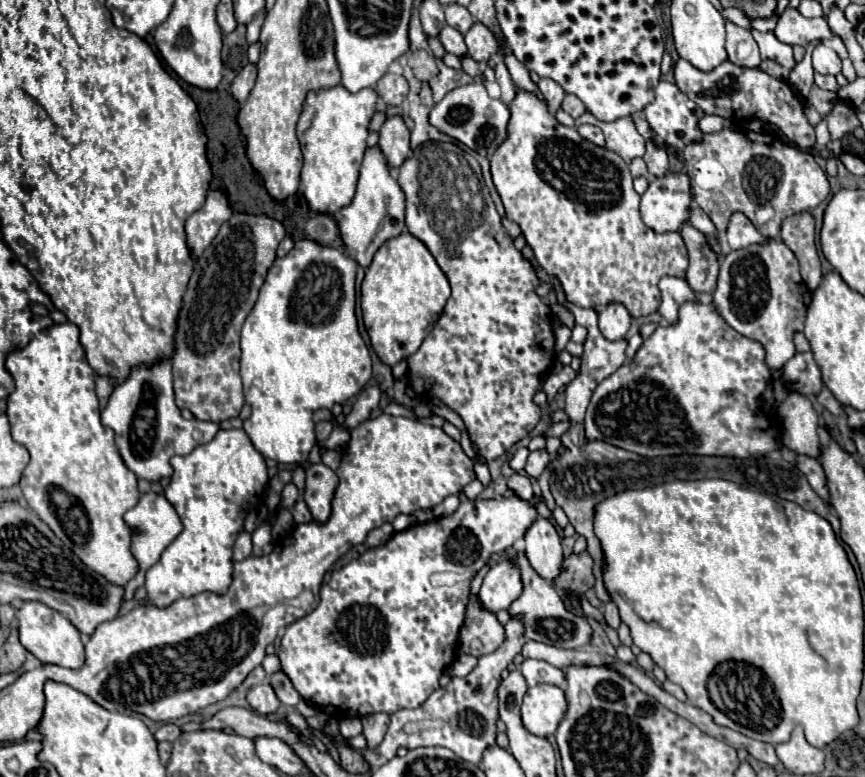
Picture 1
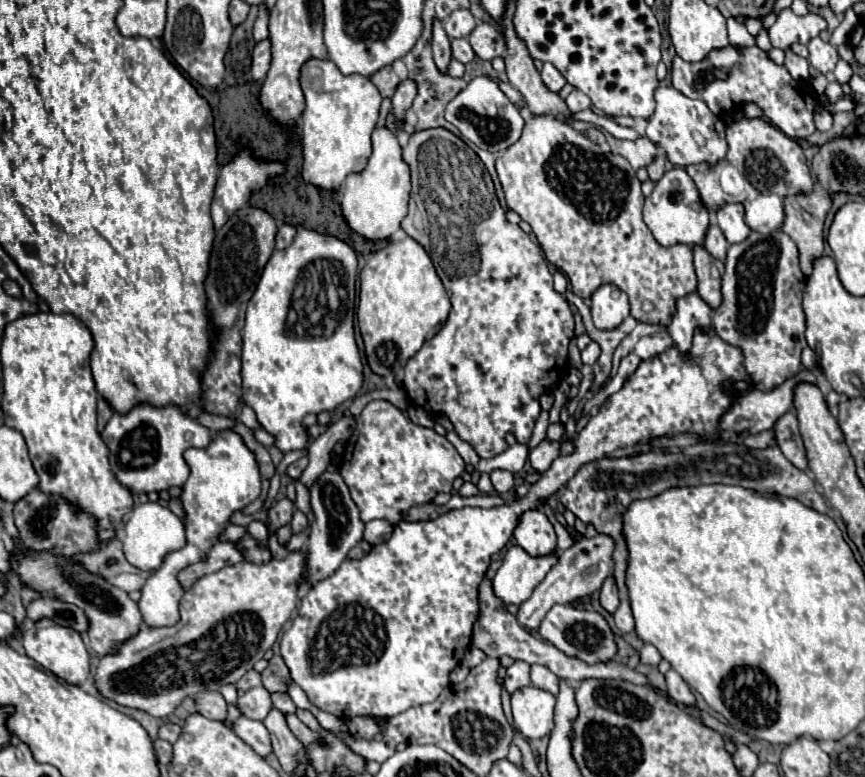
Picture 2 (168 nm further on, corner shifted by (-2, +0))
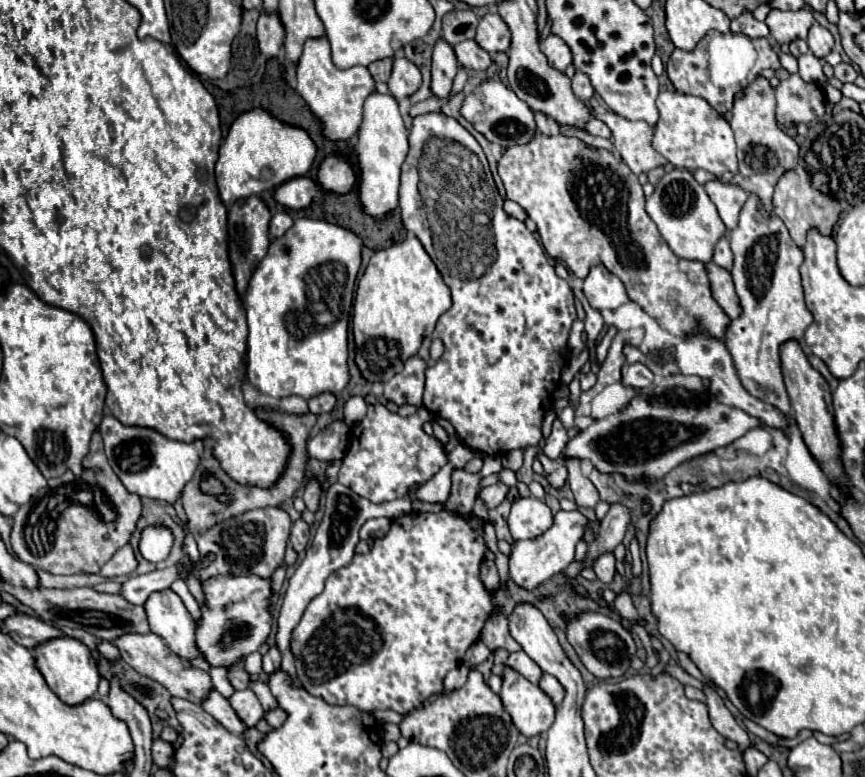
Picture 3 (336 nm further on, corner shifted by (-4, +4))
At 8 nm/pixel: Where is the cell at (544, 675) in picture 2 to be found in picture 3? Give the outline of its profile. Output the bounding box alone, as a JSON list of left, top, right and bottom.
[540,673,564,705]

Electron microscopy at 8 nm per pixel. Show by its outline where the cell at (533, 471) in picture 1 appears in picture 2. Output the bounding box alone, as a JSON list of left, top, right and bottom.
[530,439,560,473]

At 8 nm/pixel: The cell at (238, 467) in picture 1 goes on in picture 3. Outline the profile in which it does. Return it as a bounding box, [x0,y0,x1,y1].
[144,589,210,669]

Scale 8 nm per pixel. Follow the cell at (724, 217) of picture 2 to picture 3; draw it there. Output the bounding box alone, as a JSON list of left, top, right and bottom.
[704,181,748,231]

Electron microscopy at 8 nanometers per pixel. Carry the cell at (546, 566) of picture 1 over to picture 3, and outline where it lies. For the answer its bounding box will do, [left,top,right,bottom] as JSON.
[508,497,552,541]

